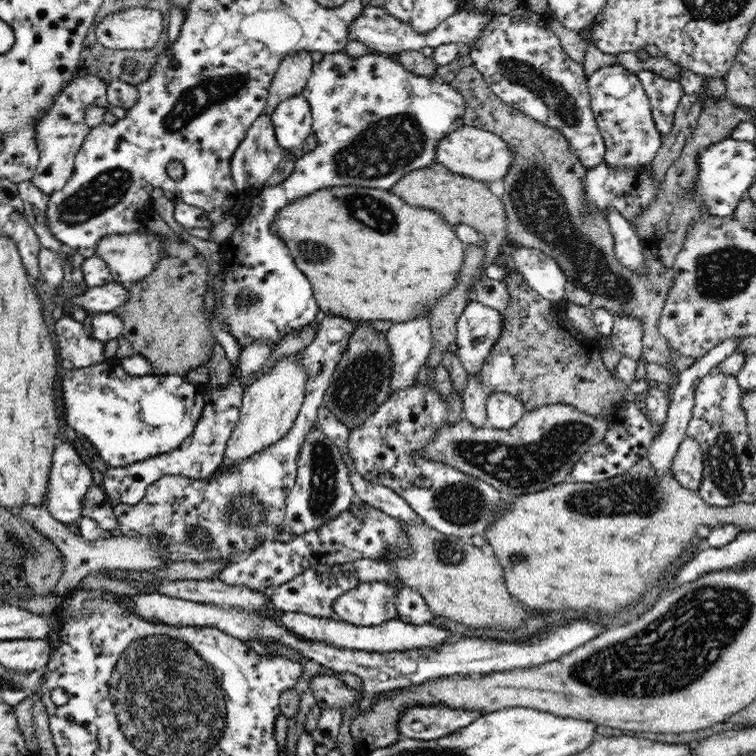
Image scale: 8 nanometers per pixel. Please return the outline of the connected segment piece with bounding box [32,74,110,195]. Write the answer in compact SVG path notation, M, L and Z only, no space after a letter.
M93 74L88 76L75 76L70 84L54 98L52 108L48 114L44 114L38 124L34 126L34 139L38 145L39 163L36 172L33 174L32 182L44 193L52 195L56 190L62 190L69 182L74 172L74 160L91 131L85 121L85 110L89 104L100 105L102 108L110 106L107 97L106 83Z

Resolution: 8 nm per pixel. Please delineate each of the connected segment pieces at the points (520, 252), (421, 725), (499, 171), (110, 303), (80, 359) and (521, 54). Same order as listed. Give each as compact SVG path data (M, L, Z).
M515 246L512 254L516 271L528 281L530 288L548 301L559 302L566 294L566 276L559 263L537 248Z
M412 706L400 716L402 720L398 720L397 731L401 738L438 739L470 725L484 714L450 706Z
M466 124L438 141L435 151L435 161L448 170L487 184L503 178L513 161L512 151L505 140L492 132Z
M116 281L108 282L104 286L87 288L83 295L71 298L71 302L79 308L91 310L96 313L114 313L115 310L127 301L128 291L126 285Z
M64 315L57 320L56 342L58 342L58 358L68 358L74 367L84 368L105 361L103 342L92 340L81 322Z
M522 6L509 14L494 14L488 26L471 44L467 57L472 66L484 75L491 89L504 103L532 117L542 125L560 130L568 139L568 146L576 153L586 170L599 165L604 160L606 145L591 109L588 76L584 72L584 67L566 54L558 35L548 26L546 13L536 13L528 6Z

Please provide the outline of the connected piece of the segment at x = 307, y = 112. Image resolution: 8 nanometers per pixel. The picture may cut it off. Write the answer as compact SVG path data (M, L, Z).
M302 94L280 102L271 119L276 139L283 149L293 151L302 147L304 140L312 133L313 118L310 105Z

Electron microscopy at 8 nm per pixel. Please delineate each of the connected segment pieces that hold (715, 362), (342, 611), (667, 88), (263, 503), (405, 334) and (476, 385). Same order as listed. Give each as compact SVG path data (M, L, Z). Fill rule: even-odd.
M742 338L727 339L719 346L711 348L704 356L696 359L692 366L678 374L678 382L672 390L673 398L669 401L666 420L662 426L657 427L658 433L653 438L652 444L647 452L647 459L658 475L664 475L667 472L666 470L671 470L672 460L676 456L679 444L686 437L686 428L692 416L694 406L695 390L700 379L714 372L714 368L717 368L725 358L728 358L728 355L737 352L737 347L740 346L740 342L742 342Z
M359 582L333 602L333 611L356 626L376 626L396 617L396 583Z
M649 70L636 74L650 99L653 121L662 137L672 131L675 112L685 95L679 81L666 79Z
M328 314L319 325L316 338L296 354L306 367L308 382L305 386L305 399L292 428L272 446L251 457L233 464L228 470L209 478L188 479L182 476L167 475L148 486L140 502L129 505L113 504L118 532L125 536L152 536L161 534L157 550L163 562L210 562L210 560L238 560L256 550L274 532L285 528L285 498L297 480L298 454L312 426L316 425L318 408L323 406L323 396L330 386L331 375L343 357L350 336L362 323L344 316ZM189 527L204 527L212 542L206 550L201 550L196 542L191 542Z
M430 315L404 322L391 322L387 342L392 351L392 382L390 393L405 389L416 381L420 367L427 362L433 333Z
M470 375L467 385L464 387L461 398L463 400L462 418L474 425L474 427L487 426L487 398L488 393L484 383L480 381L480 375Z

